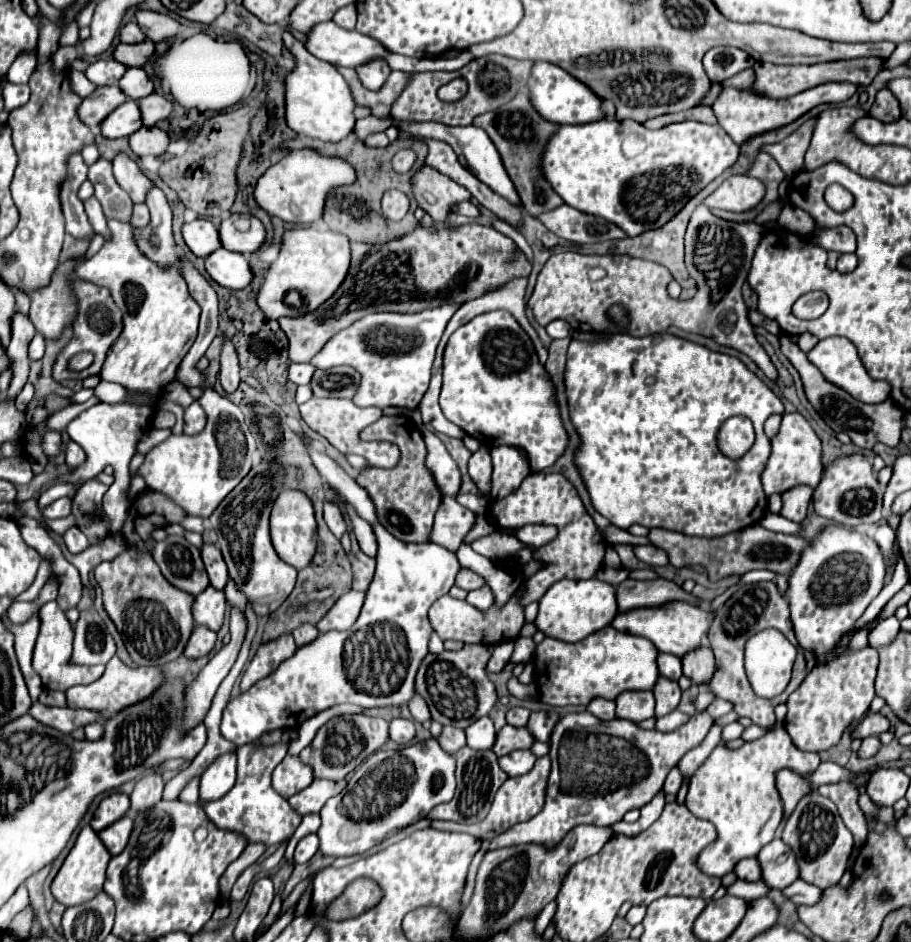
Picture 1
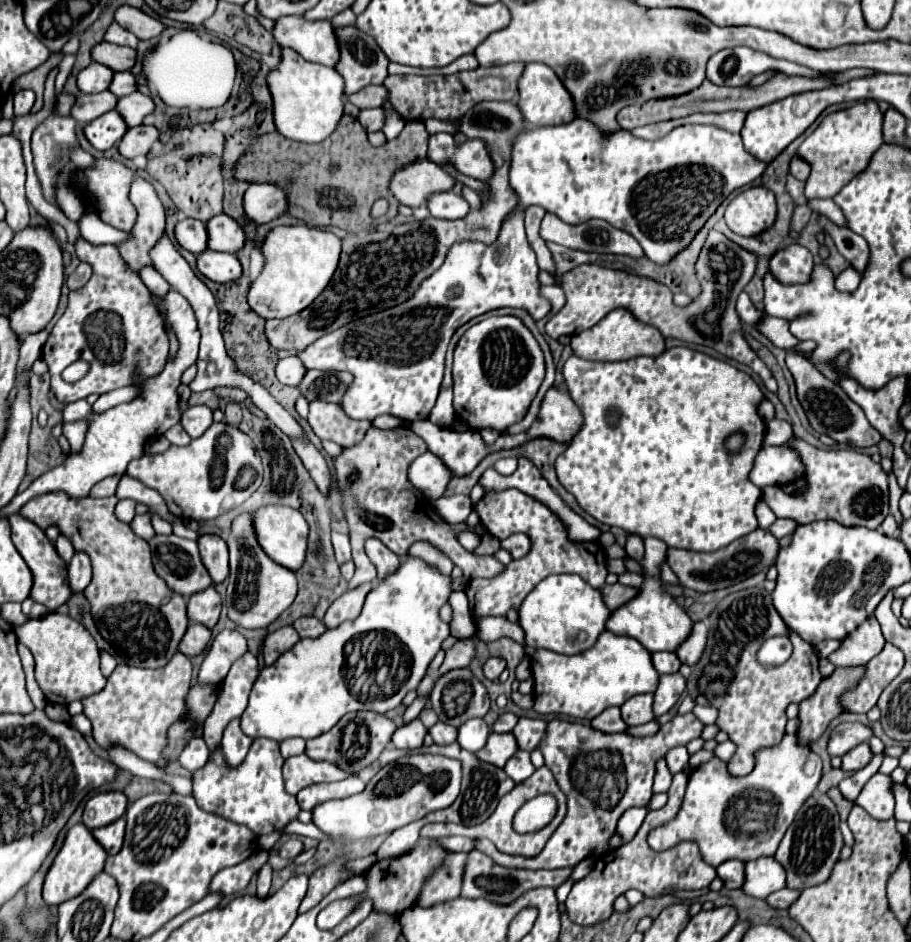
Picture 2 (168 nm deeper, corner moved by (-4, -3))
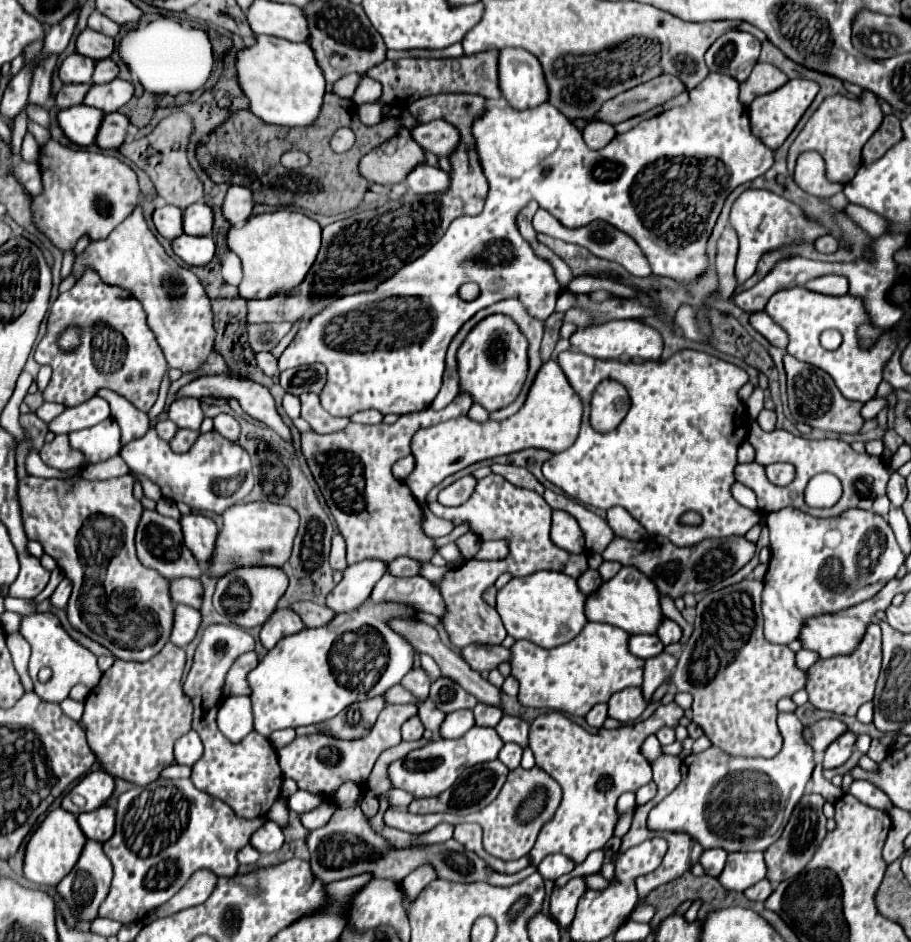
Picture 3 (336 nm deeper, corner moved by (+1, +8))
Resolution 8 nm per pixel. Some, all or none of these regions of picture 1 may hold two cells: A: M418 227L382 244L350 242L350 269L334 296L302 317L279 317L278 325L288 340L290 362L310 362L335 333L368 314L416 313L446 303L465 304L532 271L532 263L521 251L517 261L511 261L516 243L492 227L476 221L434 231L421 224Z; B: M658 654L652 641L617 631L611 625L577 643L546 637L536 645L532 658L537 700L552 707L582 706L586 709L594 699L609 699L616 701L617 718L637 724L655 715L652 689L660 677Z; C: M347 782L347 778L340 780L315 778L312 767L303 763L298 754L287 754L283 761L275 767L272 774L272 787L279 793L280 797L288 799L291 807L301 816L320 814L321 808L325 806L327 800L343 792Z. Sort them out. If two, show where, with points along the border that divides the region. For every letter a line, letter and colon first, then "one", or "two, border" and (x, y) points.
A: one
B: two, border (651, 690), (625, 690), (616, 700)
C: two, border (315, 778), (306, 787), (295, 792), (288, 799)

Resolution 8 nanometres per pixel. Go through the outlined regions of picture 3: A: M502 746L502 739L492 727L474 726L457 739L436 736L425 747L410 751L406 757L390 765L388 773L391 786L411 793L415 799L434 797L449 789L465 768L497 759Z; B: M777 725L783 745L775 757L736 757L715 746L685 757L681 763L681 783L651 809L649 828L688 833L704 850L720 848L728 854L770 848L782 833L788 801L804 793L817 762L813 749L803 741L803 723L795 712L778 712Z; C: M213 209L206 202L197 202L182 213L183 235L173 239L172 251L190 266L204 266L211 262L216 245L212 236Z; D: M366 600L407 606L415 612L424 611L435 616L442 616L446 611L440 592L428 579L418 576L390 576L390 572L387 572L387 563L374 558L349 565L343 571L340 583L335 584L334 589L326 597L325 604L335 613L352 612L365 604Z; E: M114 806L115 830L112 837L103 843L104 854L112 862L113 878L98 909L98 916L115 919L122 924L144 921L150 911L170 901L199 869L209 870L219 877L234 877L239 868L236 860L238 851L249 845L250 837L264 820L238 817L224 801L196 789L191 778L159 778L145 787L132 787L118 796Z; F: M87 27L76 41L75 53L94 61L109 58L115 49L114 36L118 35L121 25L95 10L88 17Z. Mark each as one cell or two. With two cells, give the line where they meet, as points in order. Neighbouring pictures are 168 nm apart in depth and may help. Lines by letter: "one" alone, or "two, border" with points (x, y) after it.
A: one
B: one
C: two, border (183, 234), (197, 235), (210, 236)
D: two, border (386, 571), (373, 586), (368, 597), (369, 599)
E: one
F: two, border (88, 28), (101, 32), (113, 37)

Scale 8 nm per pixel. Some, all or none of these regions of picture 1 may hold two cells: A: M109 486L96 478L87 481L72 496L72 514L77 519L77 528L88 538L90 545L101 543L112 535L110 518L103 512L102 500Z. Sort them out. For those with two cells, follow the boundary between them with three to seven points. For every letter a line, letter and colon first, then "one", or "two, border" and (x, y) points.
A: one

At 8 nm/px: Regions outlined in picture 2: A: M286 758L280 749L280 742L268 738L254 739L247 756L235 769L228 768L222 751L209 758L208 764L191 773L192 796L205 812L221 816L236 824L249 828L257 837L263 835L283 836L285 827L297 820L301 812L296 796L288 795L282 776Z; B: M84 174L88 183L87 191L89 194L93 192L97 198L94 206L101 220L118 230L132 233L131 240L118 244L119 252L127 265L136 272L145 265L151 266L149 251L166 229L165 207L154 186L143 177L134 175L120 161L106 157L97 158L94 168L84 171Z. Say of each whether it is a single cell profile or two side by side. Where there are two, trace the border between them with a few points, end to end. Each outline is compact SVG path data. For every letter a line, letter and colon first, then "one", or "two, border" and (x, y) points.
A: one
B: two, border (134, 175), (131, 178), (127, 195), (137, 215), (130, 231)

